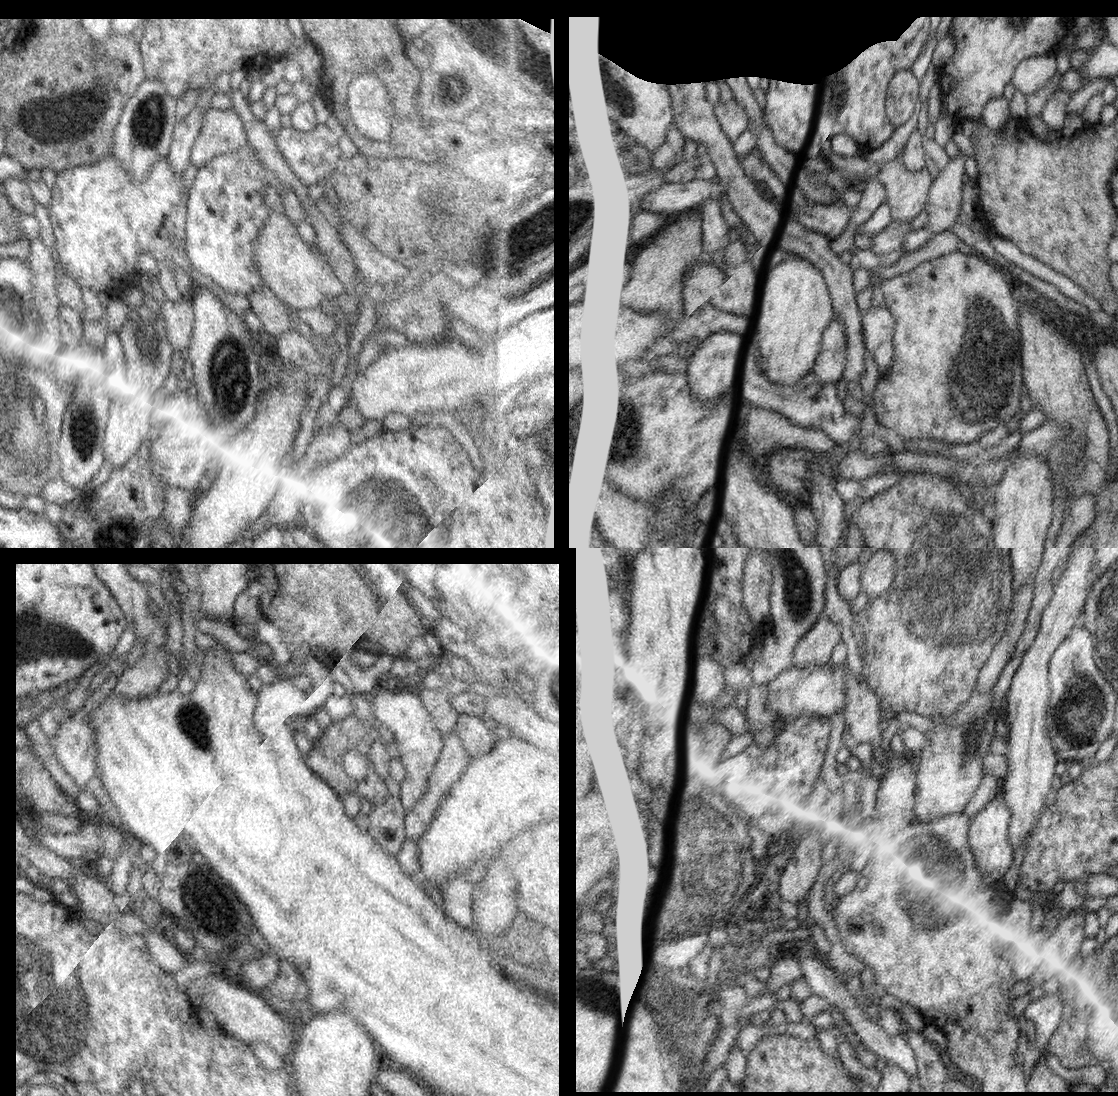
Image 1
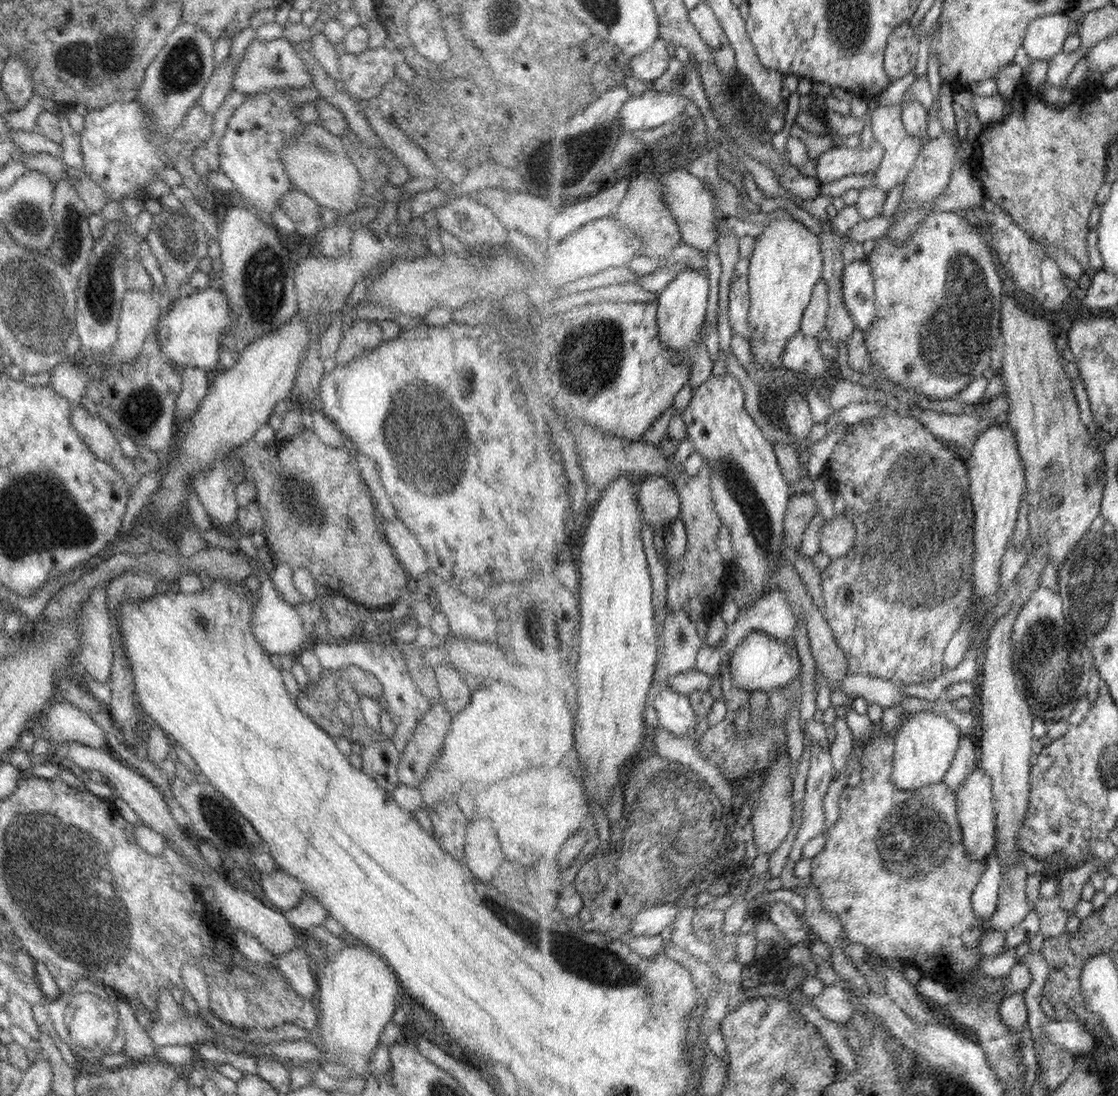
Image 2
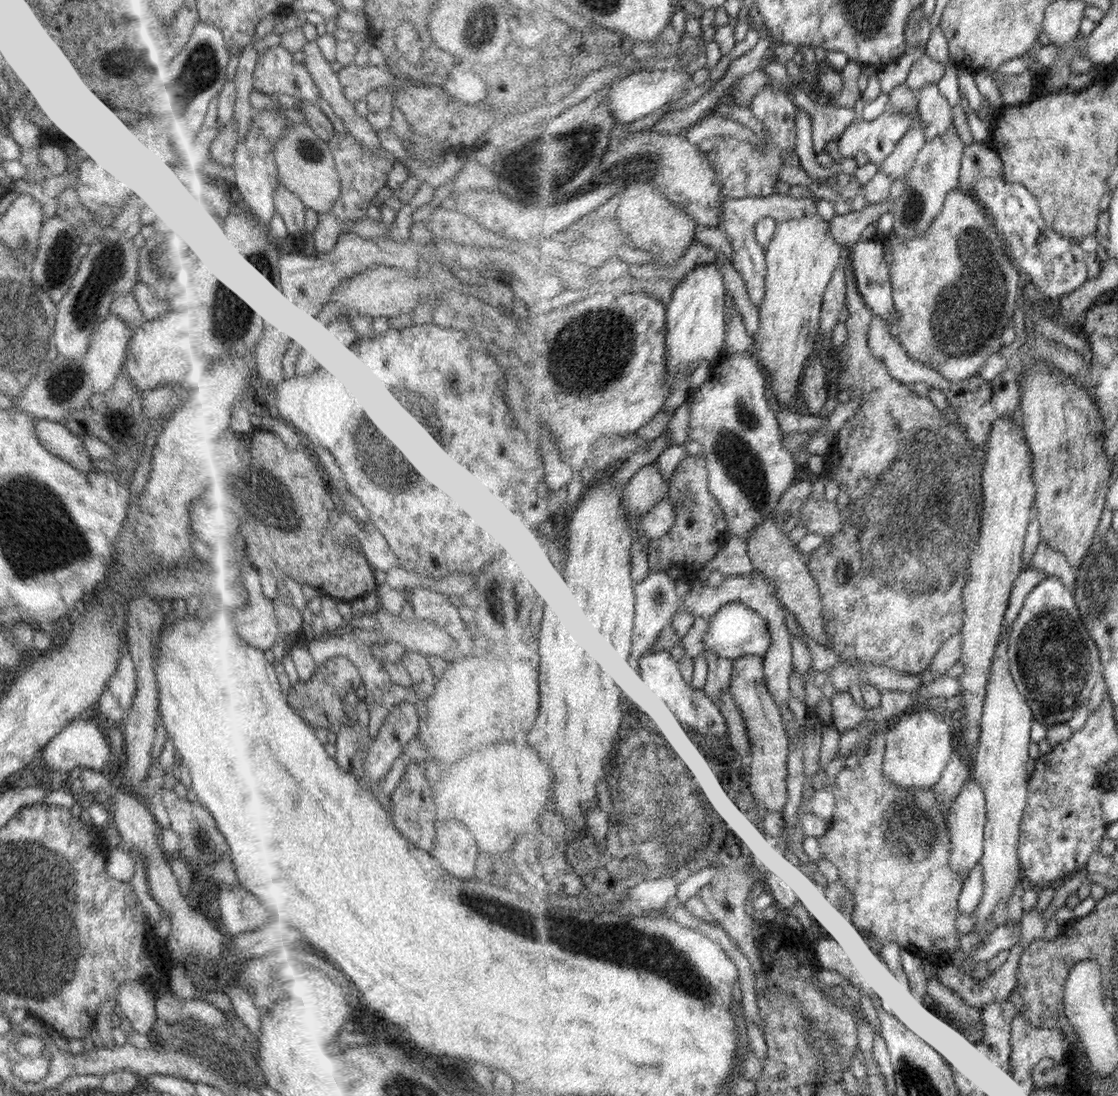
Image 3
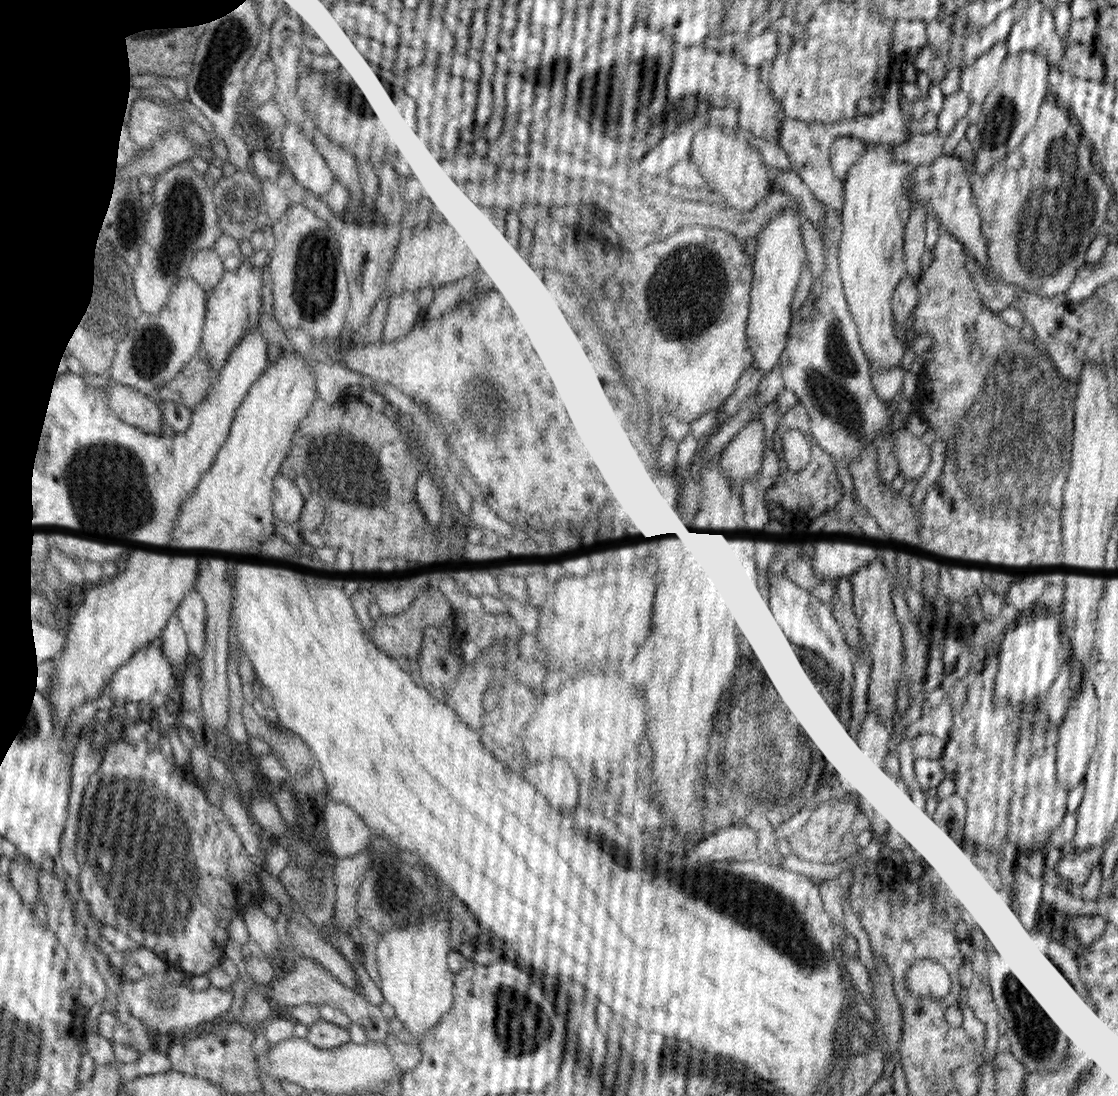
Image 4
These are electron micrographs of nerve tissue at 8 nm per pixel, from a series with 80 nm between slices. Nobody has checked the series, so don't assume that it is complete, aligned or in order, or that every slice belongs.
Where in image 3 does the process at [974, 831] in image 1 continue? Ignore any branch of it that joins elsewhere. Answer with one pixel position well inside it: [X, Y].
[967, 821]

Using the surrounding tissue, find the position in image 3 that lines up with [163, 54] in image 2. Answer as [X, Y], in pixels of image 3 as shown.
[191, 48]

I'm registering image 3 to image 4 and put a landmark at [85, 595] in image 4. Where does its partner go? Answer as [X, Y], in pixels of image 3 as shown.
[20, 662]

